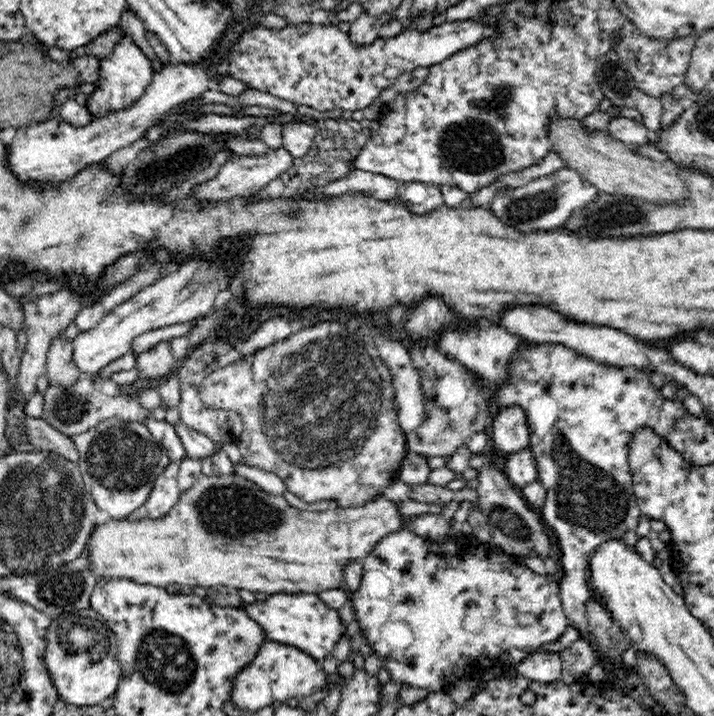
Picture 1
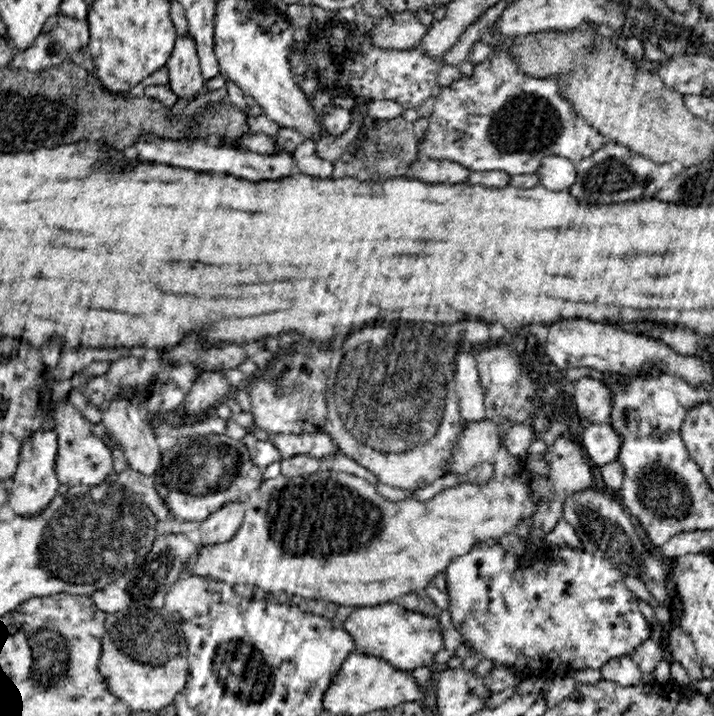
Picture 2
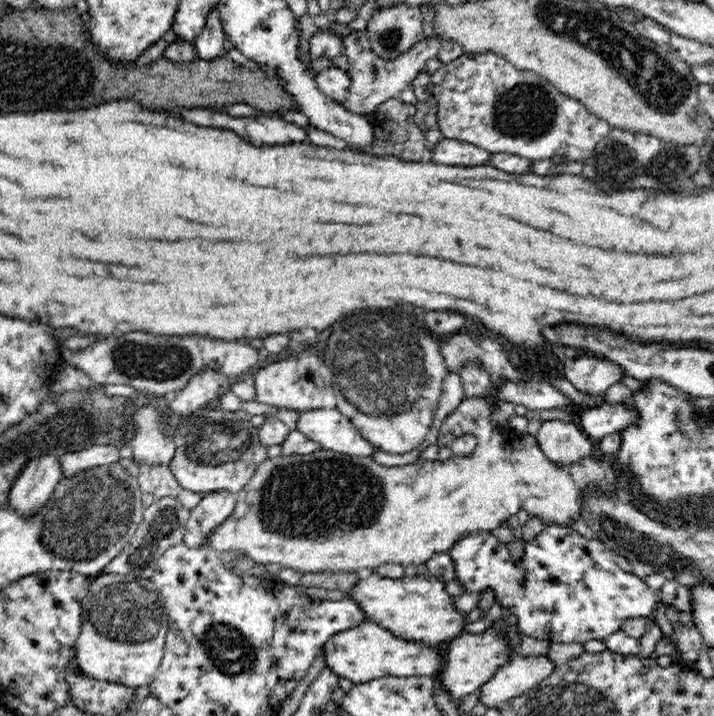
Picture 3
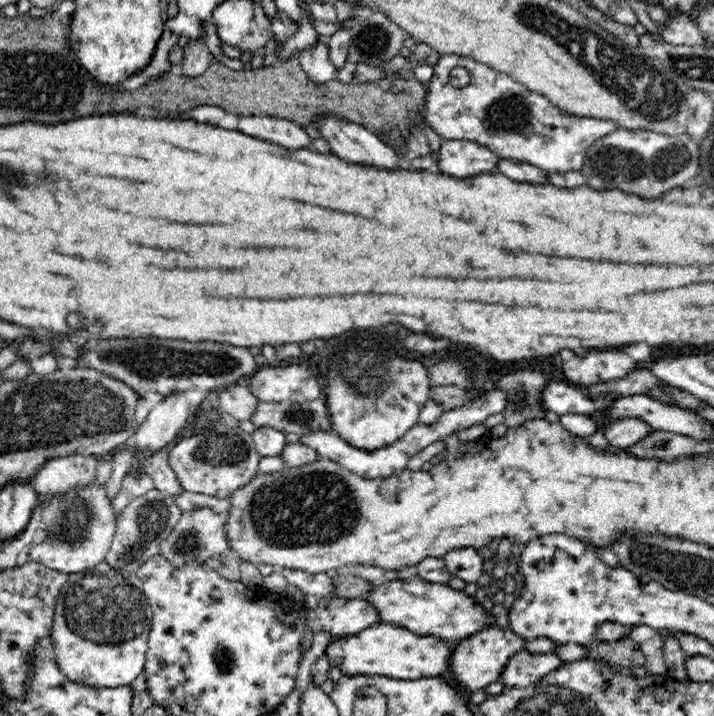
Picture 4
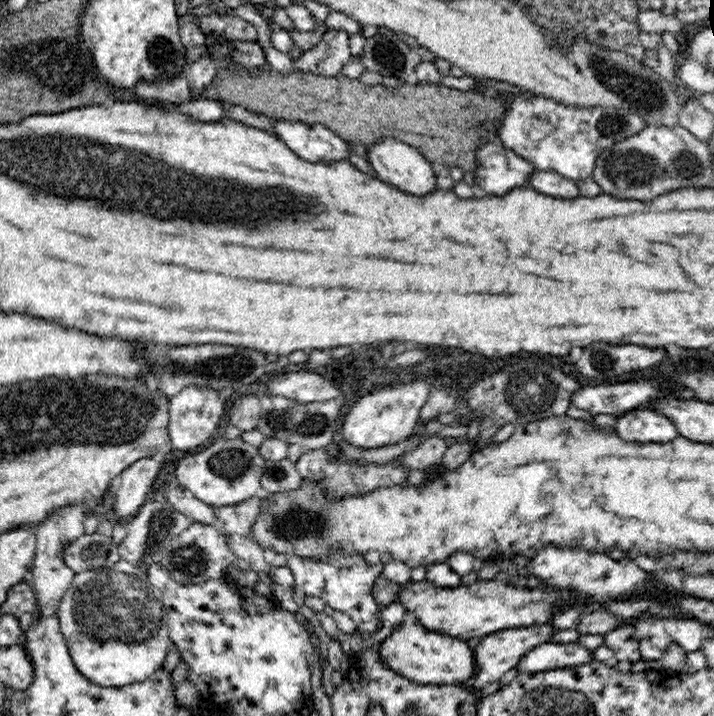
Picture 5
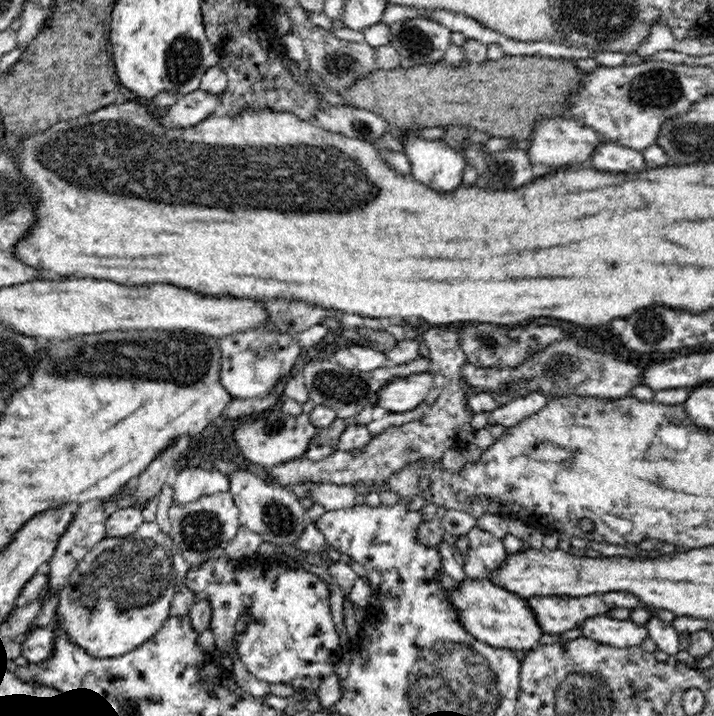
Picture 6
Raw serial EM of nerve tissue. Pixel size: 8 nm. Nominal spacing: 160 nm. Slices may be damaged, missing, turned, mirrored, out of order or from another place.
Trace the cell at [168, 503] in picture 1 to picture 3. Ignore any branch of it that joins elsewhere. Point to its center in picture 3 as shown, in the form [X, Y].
[214, 509]

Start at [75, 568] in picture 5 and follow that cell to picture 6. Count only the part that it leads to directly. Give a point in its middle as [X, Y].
[124, 523]

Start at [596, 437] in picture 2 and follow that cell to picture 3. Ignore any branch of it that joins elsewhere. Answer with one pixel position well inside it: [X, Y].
[612, 418]

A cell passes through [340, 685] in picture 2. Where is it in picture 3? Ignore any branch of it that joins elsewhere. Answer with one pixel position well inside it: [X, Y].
[367, 653]

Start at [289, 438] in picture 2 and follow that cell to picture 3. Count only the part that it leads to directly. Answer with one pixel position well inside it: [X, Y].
[332, 430]

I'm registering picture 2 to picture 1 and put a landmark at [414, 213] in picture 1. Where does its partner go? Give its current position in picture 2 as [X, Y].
[459, 204]

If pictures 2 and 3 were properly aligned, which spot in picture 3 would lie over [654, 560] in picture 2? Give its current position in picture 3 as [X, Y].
[637, 533]

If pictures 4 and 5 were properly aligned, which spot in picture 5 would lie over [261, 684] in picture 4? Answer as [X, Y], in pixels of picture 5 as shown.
[279, 687]

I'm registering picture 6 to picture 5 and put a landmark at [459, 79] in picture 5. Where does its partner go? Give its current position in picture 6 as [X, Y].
[484, 48]

